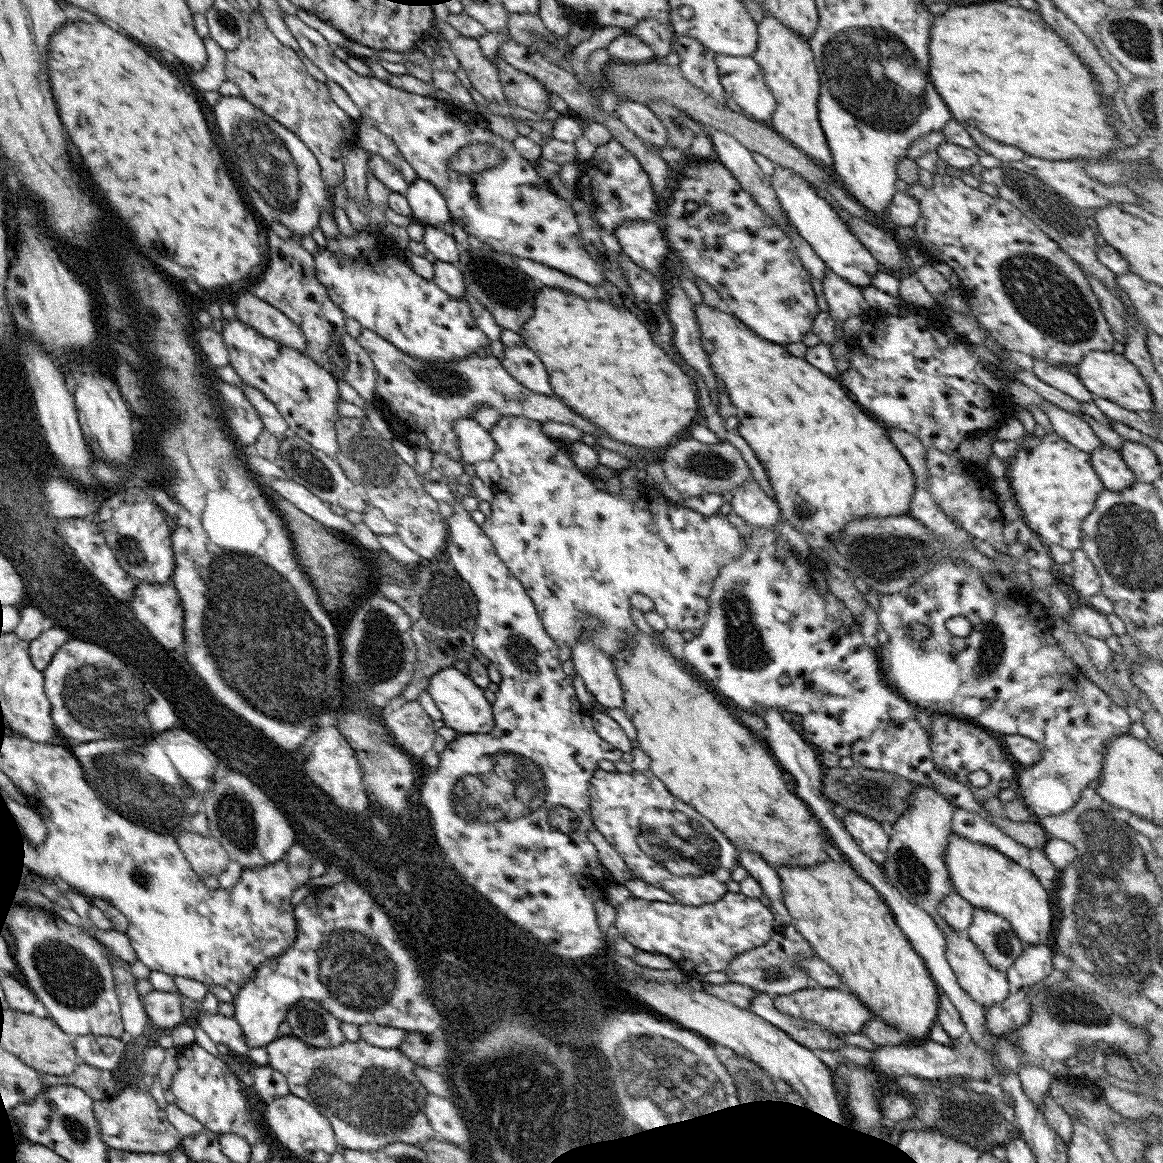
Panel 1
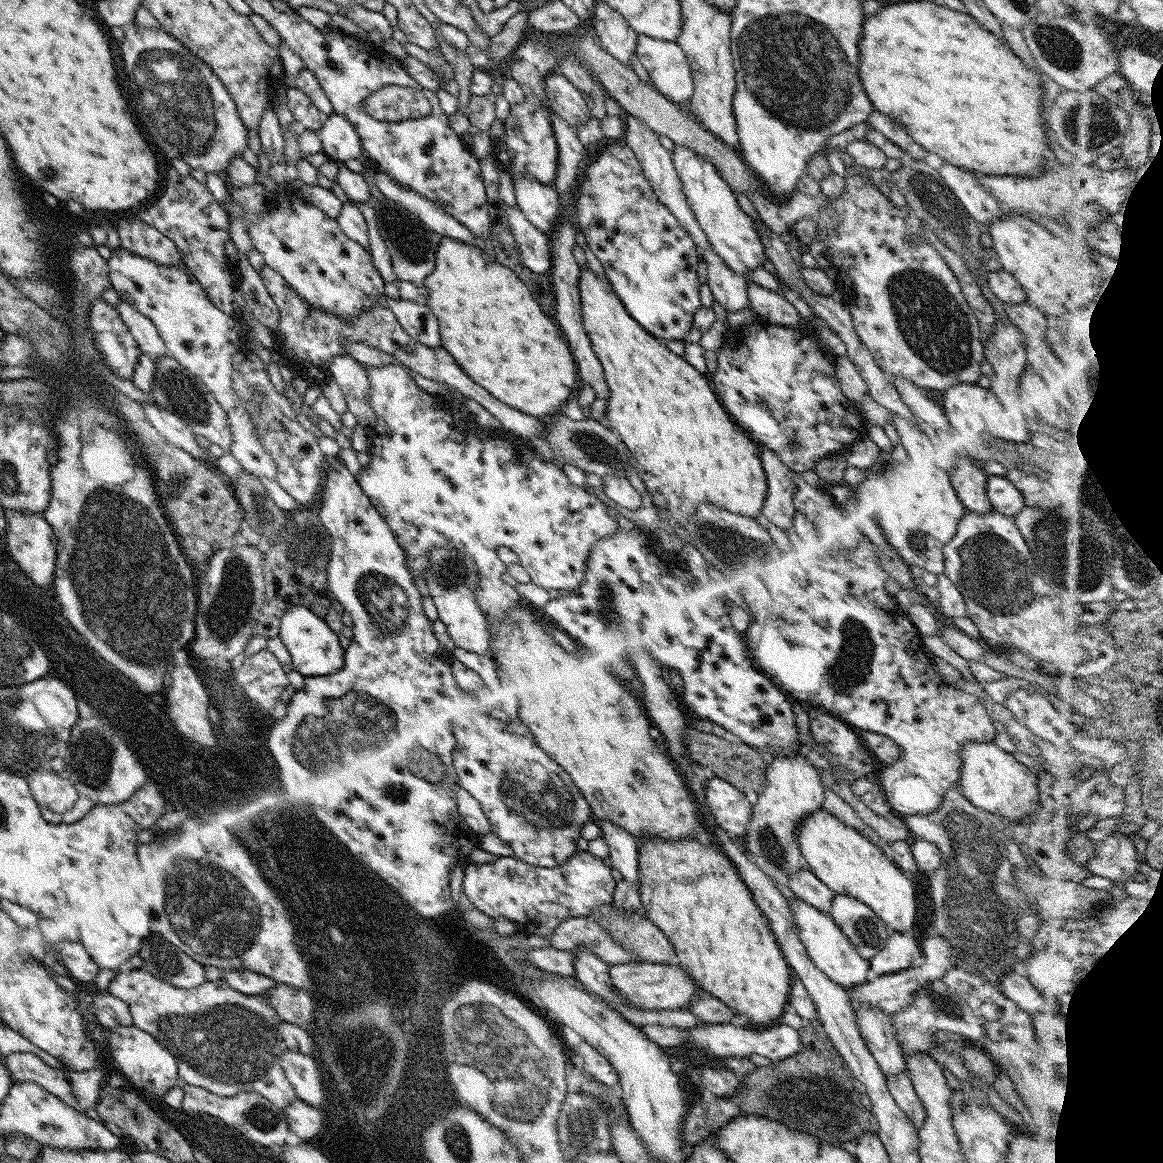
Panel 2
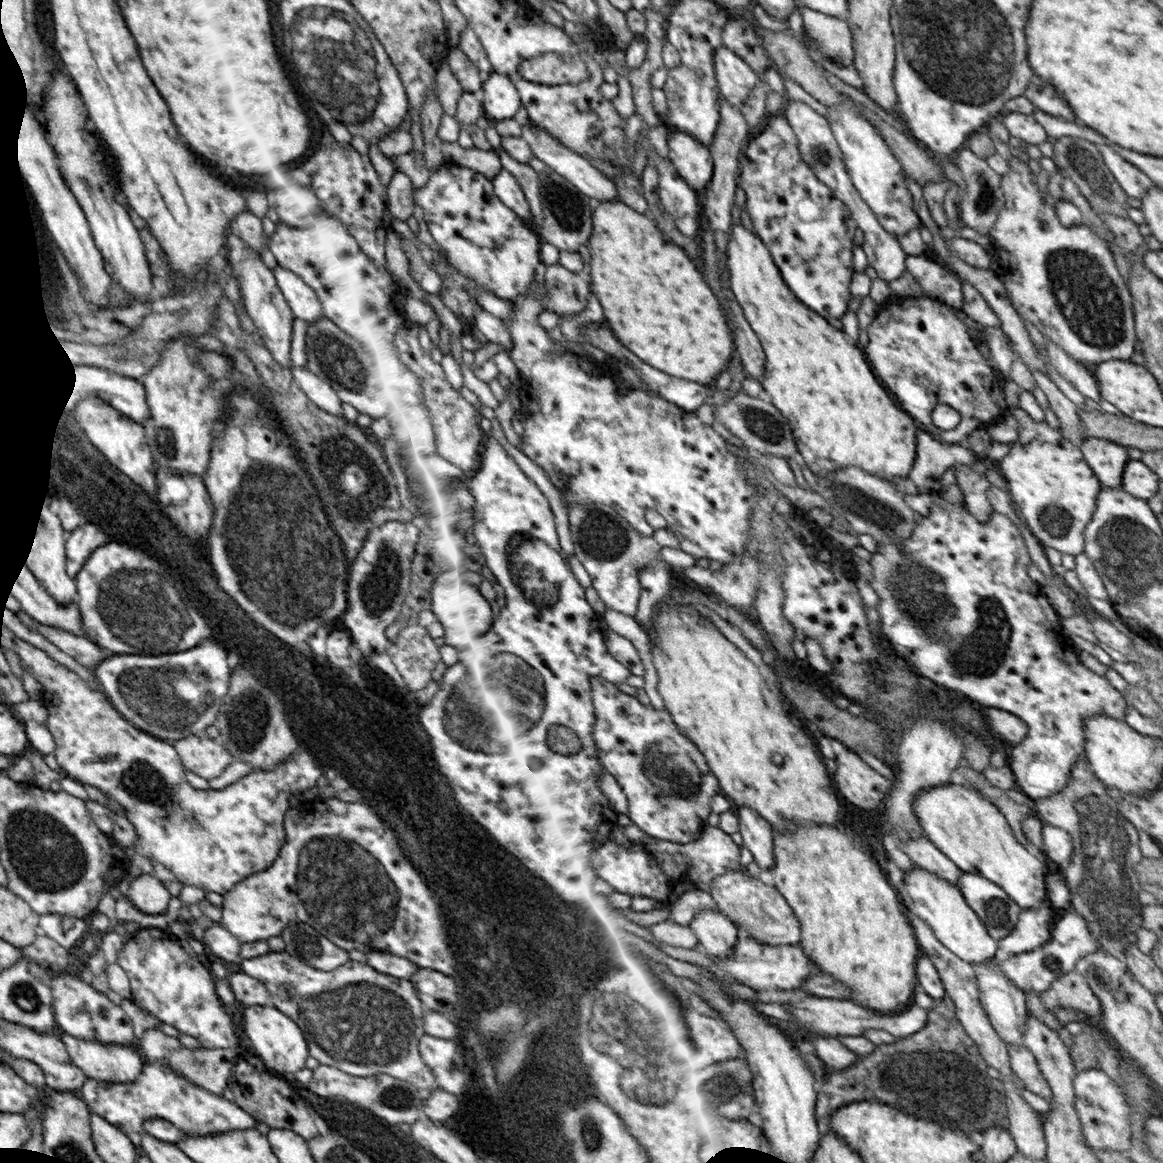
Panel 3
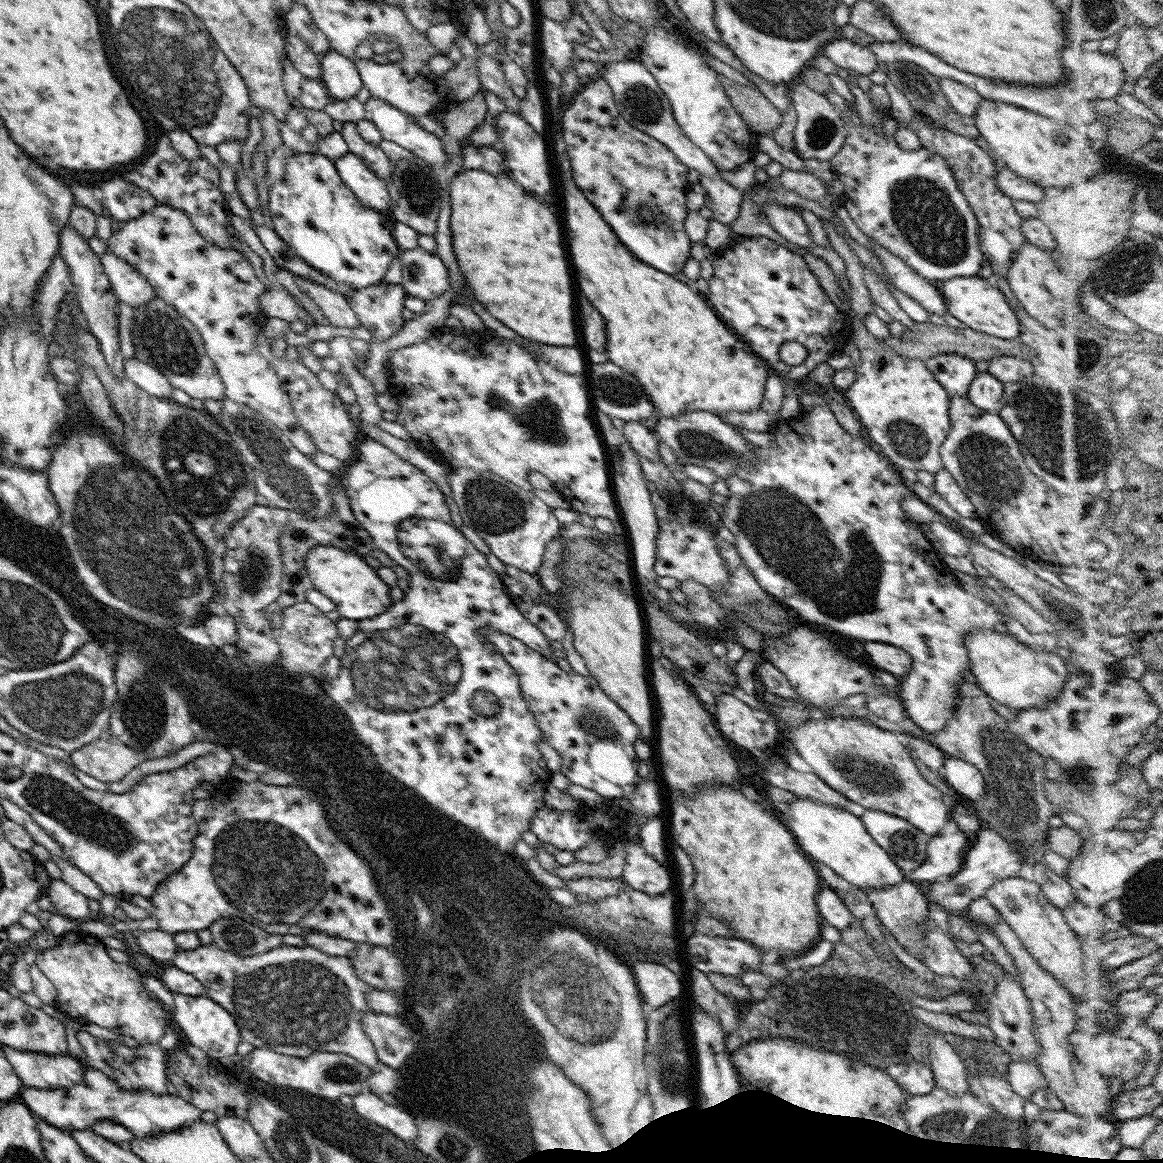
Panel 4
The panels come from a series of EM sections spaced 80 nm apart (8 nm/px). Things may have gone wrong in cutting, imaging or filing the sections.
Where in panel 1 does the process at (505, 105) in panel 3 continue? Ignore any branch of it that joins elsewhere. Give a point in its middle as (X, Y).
(428, 206)

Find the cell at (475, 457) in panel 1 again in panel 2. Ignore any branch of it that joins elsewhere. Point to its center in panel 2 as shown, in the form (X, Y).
(349, 374)

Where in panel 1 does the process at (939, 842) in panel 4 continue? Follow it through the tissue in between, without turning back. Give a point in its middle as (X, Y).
(1035, 964)

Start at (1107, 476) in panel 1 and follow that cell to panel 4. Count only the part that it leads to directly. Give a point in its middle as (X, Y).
(956, 373)

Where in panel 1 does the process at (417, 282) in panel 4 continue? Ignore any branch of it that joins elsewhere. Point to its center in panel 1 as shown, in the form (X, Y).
(524, 367)

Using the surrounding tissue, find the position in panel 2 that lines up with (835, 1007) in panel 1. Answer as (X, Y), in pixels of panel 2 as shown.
(675, 981)

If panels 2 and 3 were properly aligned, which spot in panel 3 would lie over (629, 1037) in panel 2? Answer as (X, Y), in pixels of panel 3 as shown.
(758, 1013)

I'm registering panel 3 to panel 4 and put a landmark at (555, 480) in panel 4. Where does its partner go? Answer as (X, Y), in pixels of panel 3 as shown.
(664, 514)

